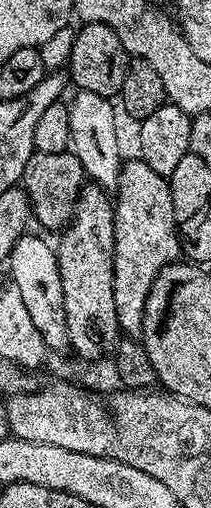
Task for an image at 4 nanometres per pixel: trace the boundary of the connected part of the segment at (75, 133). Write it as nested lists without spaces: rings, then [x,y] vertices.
[[[78,90],[69,101],[70,152],[81,159],[84,174],[94,184],[108,191],[118,190],[119,172],[123,170],[124,154],[119,154],[119,121],[115,118],[112,98],[93,95],[93,91]]]

